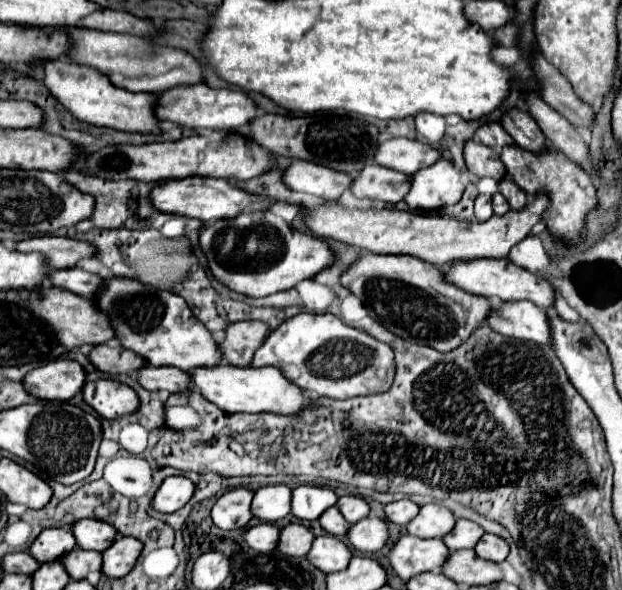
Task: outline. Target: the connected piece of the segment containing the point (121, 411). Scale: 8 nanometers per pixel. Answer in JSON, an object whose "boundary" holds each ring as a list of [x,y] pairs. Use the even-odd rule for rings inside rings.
{"boundary":[[[111,379],[89,383],[83,389],[83,397],[105,419],[117,419],[139,409],[139,395],[129,385]]]}

